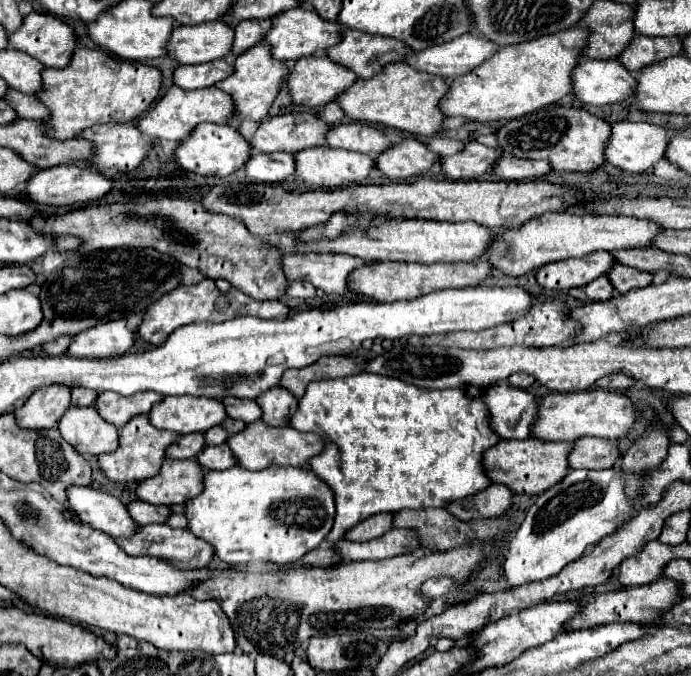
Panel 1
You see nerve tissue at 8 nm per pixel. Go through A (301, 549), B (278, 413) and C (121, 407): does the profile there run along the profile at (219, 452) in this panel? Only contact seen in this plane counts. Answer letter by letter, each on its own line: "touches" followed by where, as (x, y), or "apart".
A: touches (221, 469)
B: apart
C: apart

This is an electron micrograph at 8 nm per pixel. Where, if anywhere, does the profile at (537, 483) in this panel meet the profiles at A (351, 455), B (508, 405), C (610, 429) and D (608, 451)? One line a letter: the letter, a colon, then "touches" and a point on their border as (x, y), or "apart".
A: touches (483, 463)
B: touches (516, 439)
C: touches (551, 440)
D: touches (567, 456)

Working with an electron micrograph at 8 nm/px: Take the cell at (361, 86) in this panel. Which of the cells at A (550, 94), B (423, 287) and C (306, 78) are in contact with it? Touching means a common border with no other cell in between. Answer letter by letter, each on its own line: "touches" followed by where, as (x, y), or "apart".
A: touches (442, 98)
B: apart
C: touches (346, 90)

